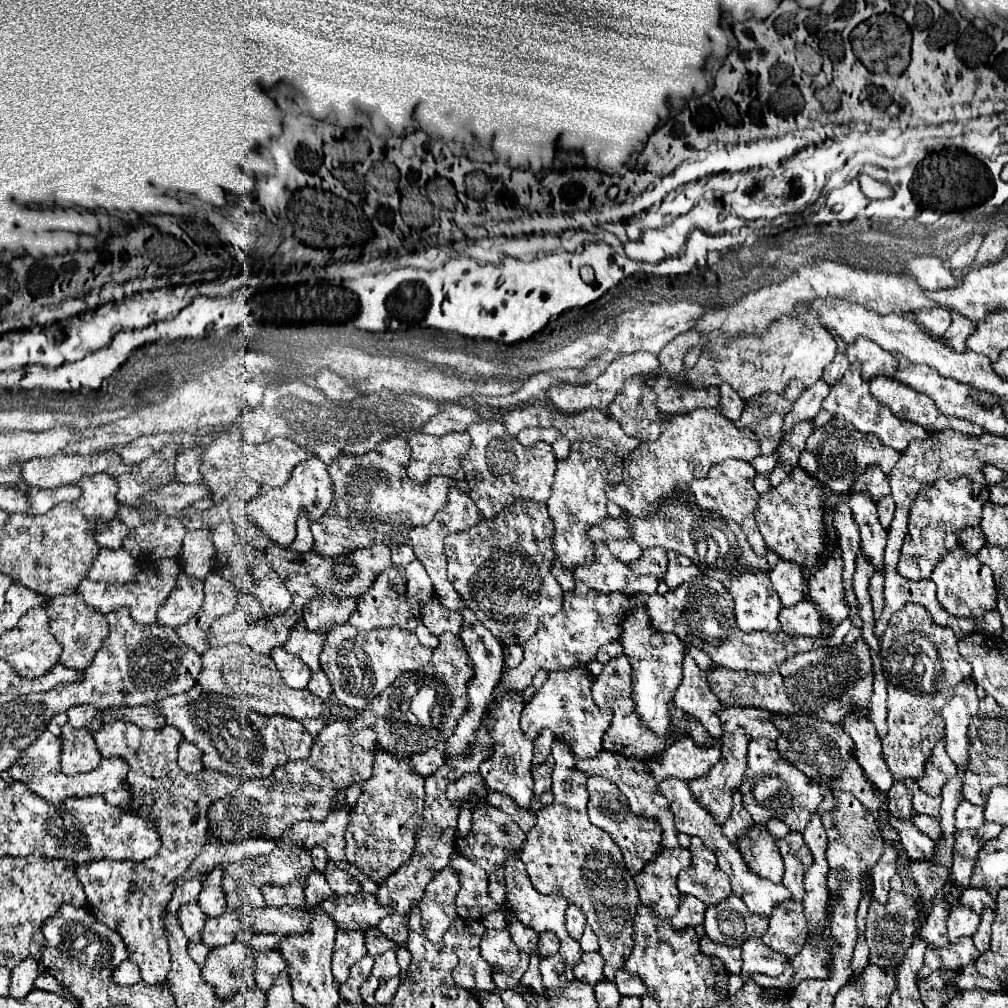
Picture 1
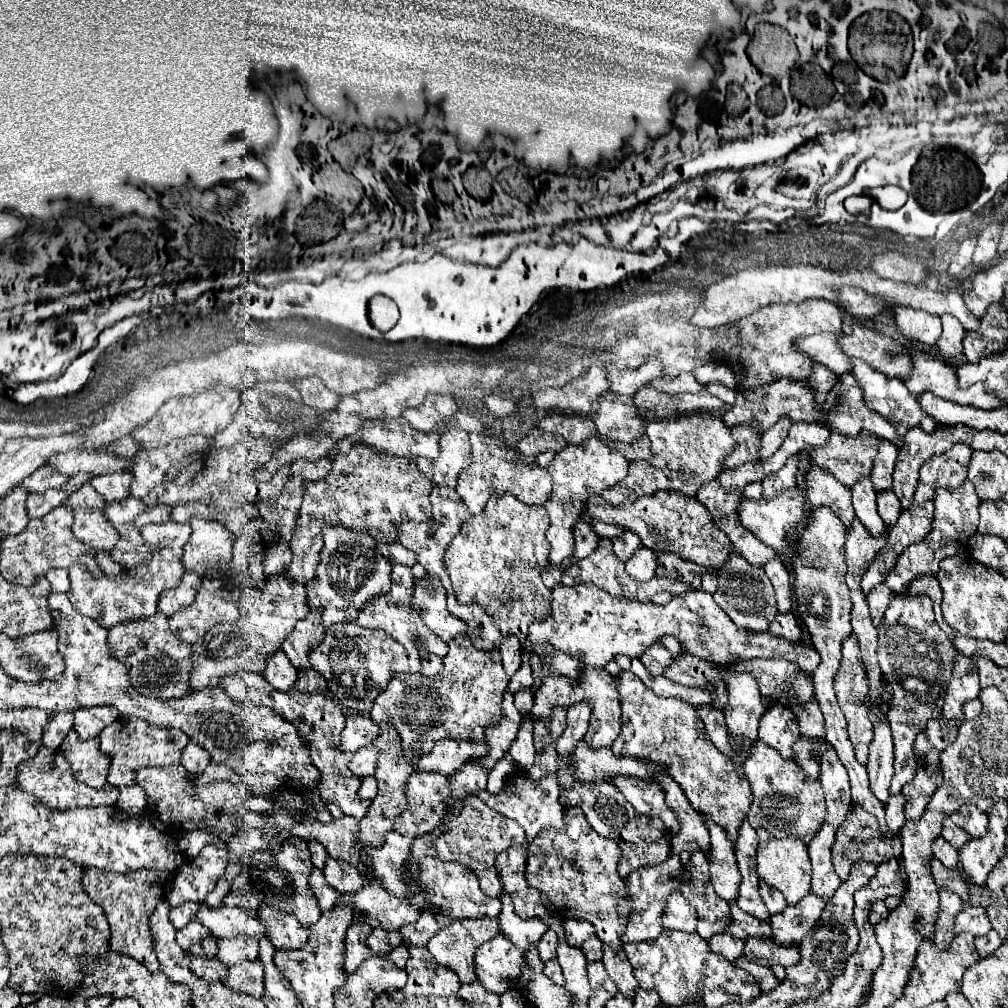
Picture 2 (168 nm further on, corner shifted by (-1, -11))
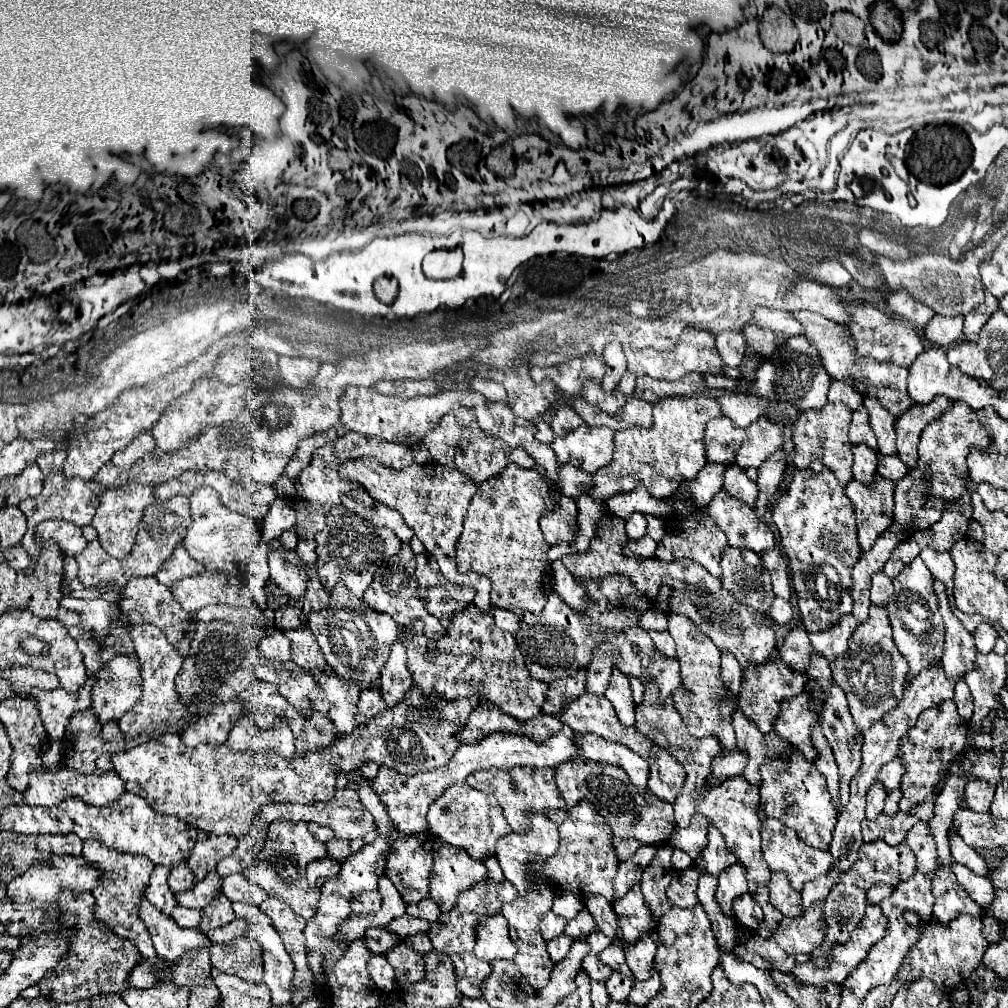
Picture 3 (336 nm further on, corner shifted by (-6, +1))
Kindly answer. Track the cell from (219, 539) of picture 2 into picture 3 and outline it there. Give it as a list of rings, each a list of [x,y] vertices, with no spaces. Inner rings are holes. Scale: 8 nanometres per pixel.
[[[198,488],[190,496],[190,516],[192,516],[192,524],[186,530],[184,548],[208,572],[236,574],[242,562],[258,546],[260,536],[262,536],[260,526],[250,516],[228,510],[222,504],[218,492],[212,488]]]

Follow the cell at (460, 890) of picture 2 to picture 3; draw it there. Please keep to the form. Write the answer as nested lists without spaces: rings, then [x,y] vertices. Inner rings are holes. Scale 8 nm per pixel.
[[[434,842],[434,866],[430,874],[430,898],[448,912],[456,896],[468,886],[486,878],[486,866],[480,860],[470,858],[464,850],[446,842]]]

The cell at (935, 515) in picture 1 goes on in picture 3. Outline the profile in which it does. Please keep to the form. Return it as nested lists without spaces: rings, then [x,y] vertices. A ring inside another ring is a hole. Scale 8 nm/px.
[[[968,482],[966,492],[962,494],[962,498],[950,500],[950,502],[944,506],[944,510],[942,510],[942,518],[940,518],[934,526],[930,526],[928,530],[918,530],[918,532],[914,532],[906,542],[902,542],[900,546],[896,546],[896,550],[892,552],[892,556],[888,558],[888,562],[884,564],[884,574],[890,576],[890,578],[896,578],[896,574],[898,574],[904,566],[908,566],[908,562],[912,562],[912,558],[916,558],[920,550],[932,548],[932,550],[936,550],[936,552],[944,552],[944,550],[950,550],[960,538],[966,538],[968,522],[970,522],[970,518],[972,518],[972,504],[970,504],[970,494],[972,494],[972,490],[976,490],[976,484],[974,484],[974,482]]]

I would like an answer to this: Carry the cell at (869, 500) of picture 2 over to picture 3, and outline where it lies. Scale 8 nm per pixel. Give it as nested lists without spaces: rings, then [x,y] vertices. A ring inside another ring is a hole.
[[[862,442],[852,446],[852,454],[854,454],[852,462],[854,478],[862,482],[872,482],[872,478],[876,476],[876,452]]]

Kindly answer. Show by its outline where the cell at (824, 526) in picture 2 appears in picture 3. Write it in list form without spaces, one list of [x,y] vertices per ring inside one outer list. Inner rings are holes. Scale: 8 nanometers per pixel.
[[[812,458],[806,470],[794,470],[772,508],[780,544],[788,558],[798,610],[808,632],[834,626],[852,610],[852,568],[860,556],[854,506],[828,466]]]

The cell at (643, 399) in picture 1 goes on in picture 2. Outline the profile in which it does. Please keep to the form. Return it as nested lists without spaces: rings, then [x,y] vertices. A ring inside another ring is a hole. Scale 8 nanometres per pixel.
[[[607,392],[599,398],[599,412],[593,422],[601,436],[613,442],[633,444],[643,438],[647,420],[639,416],[639,410],[633,398],[623,398],[619,394]]]

